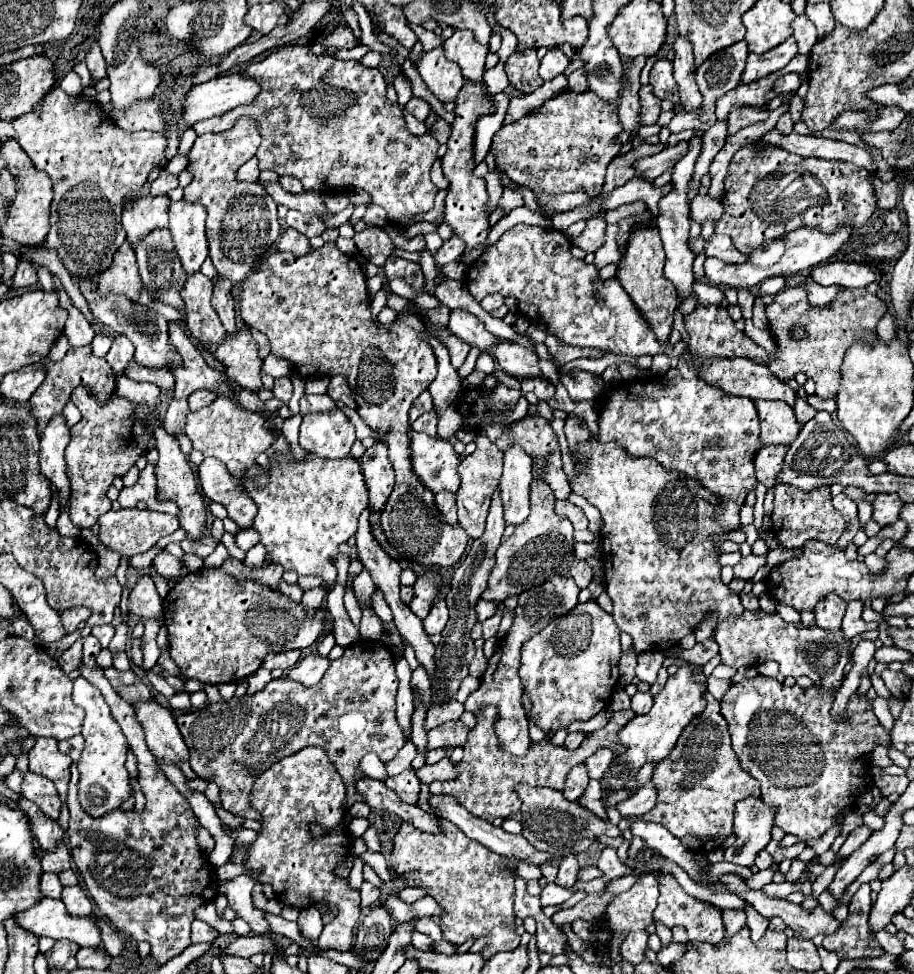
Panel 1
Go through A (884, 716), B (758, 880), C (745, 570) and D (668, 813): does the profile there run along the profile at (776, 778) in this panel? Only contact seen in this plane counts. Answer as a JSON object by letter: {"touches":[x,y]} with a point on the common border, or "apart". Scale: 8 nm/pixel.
{"A":{"touches":[878,720]},"B":"apart","C":"apart","D":{"touches":[735,753]}}

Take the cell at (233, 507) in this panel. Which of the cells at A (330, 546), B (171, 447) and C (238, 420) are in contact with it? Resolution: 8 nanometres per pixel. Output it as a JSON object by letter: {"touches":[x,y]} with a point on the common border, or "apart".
{"A":{"touches":[248,497]},"B":{"touches":[199,487]},"C":{"touches":[224,465]}}

